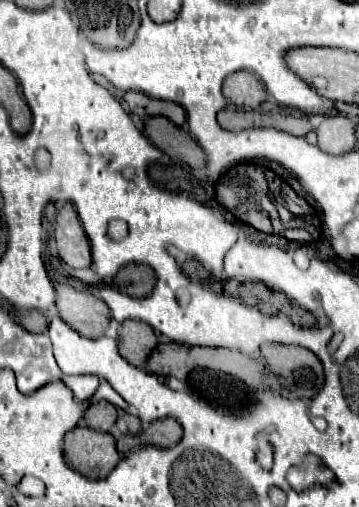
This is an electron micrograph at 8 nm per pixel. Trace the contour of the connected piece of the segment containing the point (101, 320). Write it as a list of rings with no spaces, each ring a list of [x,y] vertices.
[[[66,284],[56,286],[56,306],[60,318],[68,322],[68,326],[80,336],[88,338],[104,336],[104,330],[108,328],[108,322],[112,318],[110,308],[104,300],[96,300],[94,294],[76,290]]]

